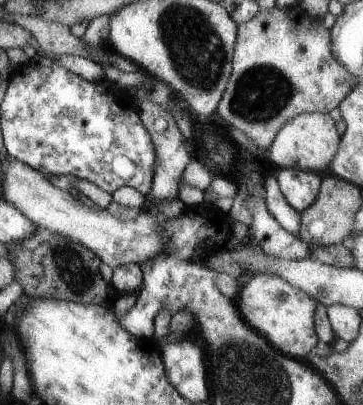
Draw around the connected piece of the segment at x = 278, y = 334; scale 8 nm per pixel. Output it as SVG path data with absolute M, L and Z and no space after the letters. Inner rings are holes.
M260 273L243 285L236 301L242 318L276 350L296 360L305 359L318 342L314 317L318 302L278 275Z

